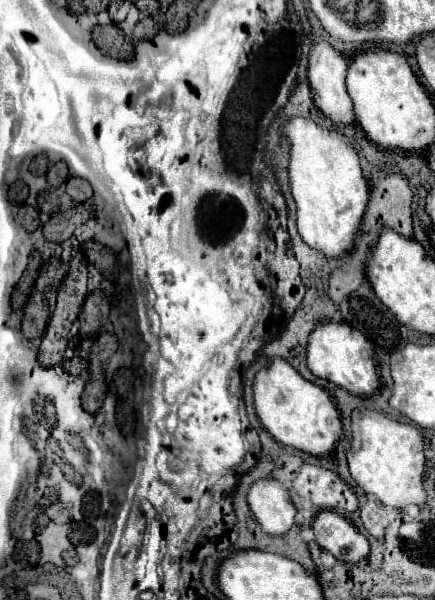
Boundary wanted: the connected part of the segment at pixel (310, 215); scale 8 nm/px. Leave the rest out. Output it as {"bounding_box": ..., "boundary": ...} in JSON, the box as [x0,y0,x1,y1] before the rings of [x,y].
{"bounding_box":[281,117,369,257],"boundary":[[[289,117],[281,125],[281,137],[289,143],[287,173],[297,205],[299,235],[325,257],[345,255],[353,247],[369,199],[369,183],[363,177],[357,151],[339,131],[319,127],[305,117]]]}

